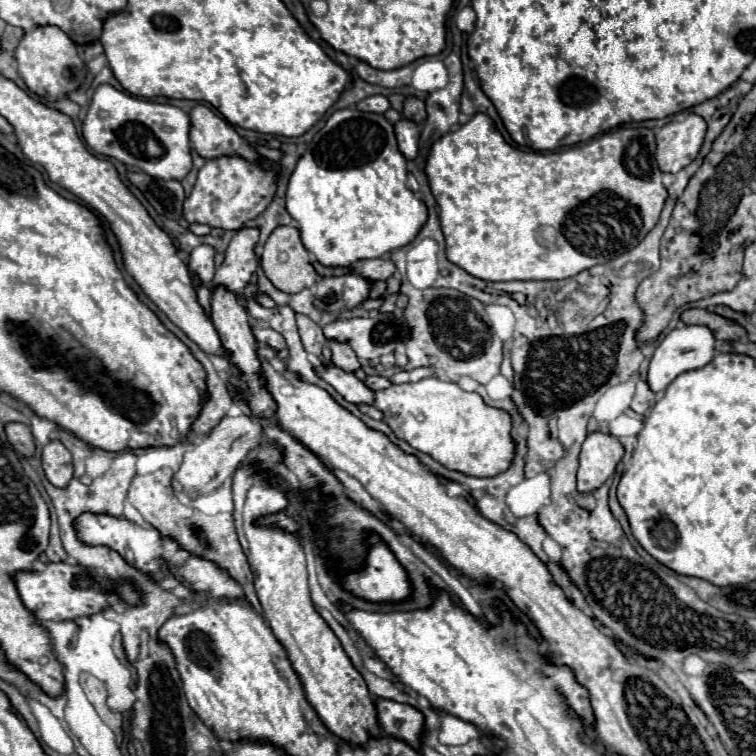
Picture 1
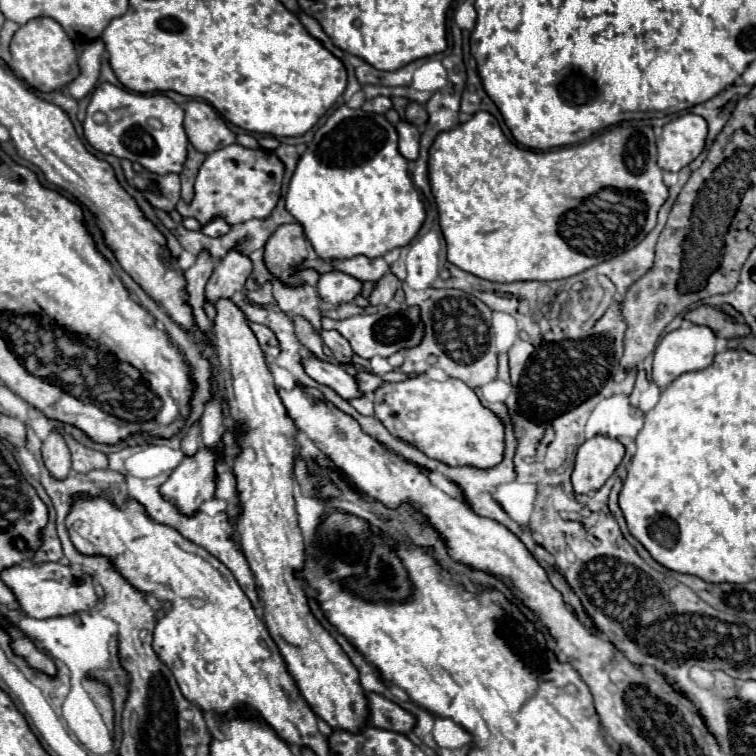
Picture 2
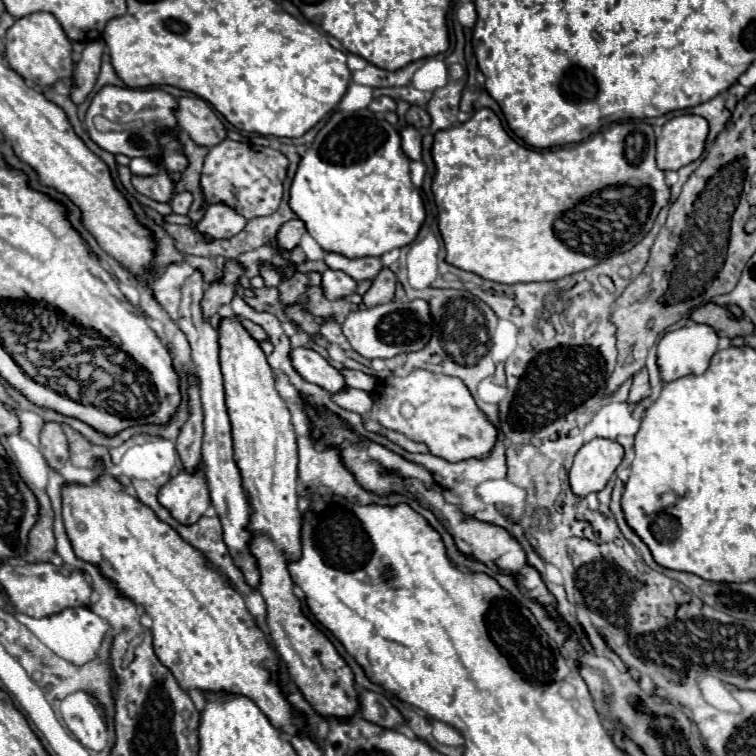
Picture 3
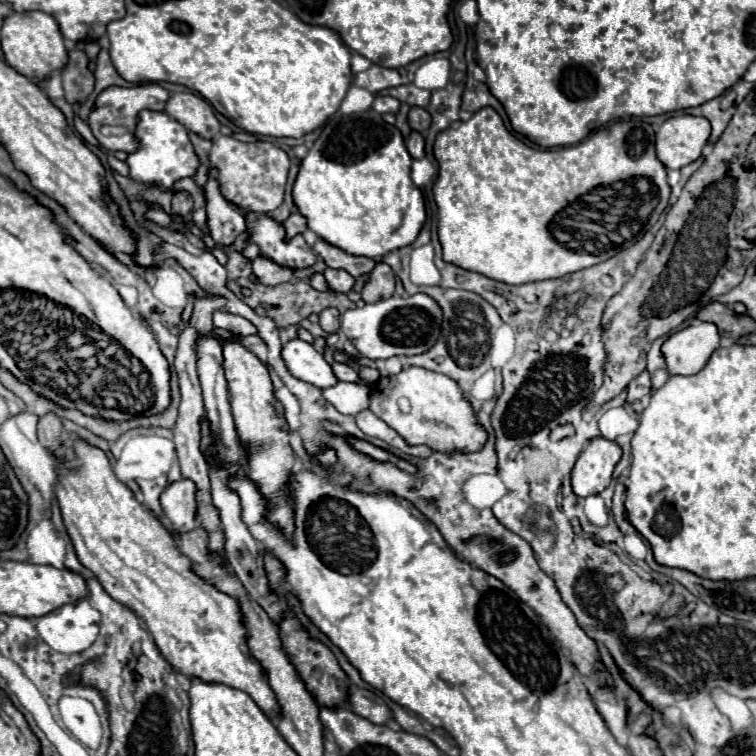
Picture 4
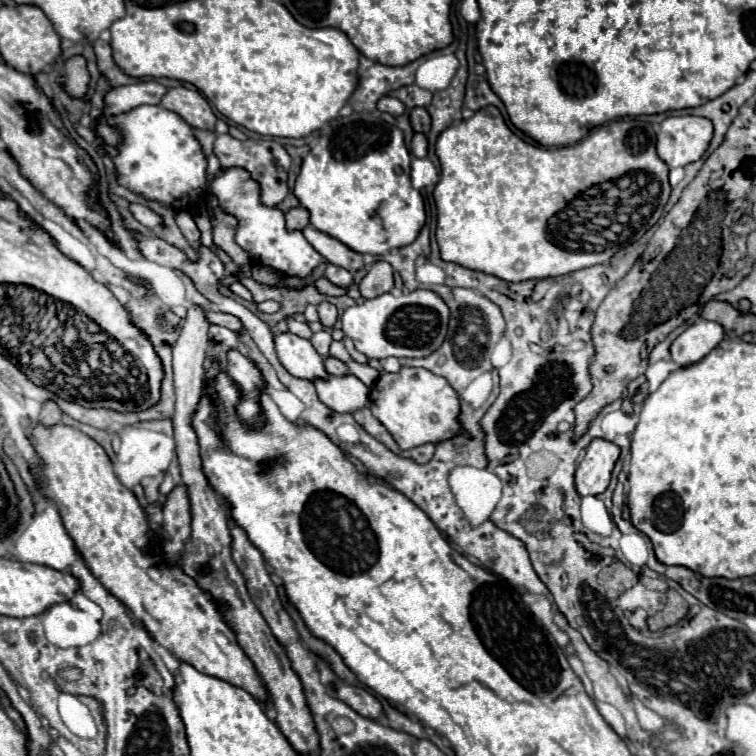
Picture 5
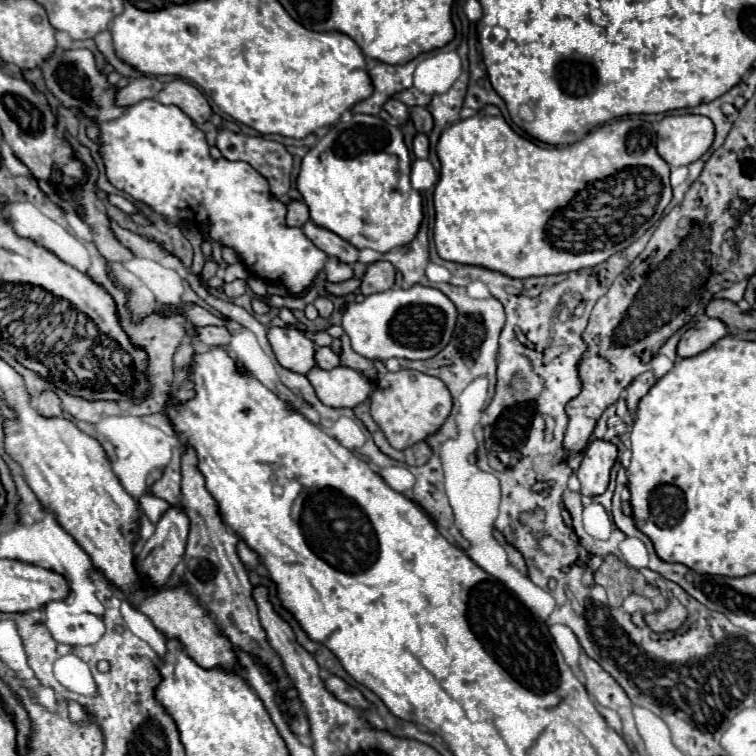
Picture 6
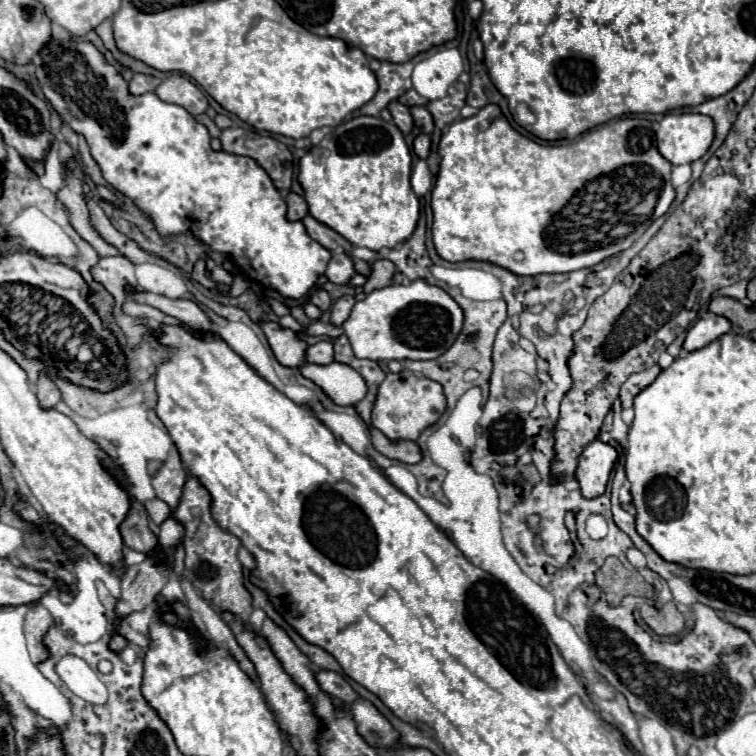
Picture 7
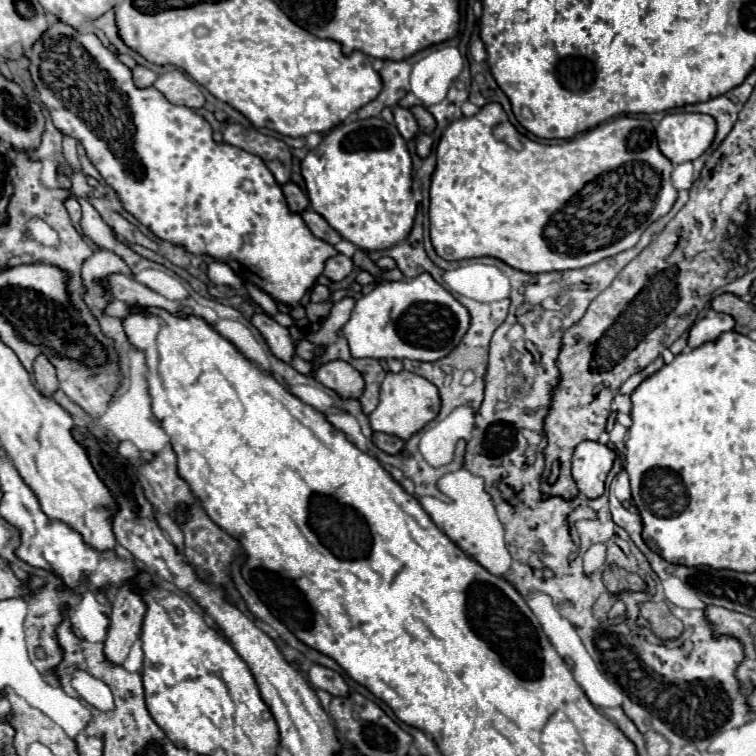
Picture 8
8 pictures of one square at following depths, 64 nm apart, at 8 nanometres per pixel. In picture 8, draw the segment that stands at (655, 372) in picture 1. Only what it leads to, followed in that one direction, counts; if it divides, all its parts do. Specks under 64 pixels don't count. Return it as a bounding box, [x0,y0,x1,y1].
[688,312,734,348]

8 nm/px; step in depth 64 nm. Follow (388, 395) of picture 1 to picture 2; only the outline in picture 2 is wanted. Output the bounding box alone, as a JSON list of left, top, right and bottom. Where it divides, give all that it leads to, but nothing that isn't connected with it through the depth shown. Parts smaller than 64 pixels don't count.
[372,374,504,468]

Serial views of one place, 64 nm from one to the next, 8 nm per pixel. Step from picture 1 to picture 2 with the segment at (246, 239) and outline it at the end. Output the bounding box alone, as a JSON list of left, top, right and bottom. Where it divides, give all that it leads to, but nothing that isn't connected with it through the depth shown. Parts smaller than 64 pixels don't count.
[206,250,252,304]

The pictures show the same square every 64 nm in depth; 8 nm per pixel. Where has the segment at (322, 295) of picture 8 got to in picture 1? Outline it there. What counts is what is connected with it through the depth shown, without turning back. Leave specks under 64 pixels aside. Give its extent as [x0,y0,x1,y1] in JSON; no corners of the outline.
[326,340,360,372]

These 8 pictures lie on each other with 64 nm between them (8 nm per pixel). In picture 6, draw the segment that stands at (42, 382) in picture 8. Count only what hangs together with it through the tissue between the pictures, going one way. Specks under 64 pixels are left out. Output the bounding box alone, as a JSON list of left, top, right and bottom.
[38,390,62,416]

